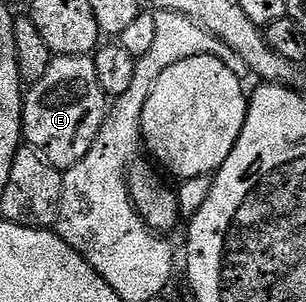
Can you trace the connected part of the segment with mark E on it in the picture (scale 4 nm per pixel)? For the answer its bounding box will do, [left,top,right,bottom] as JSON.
[24,55,110,169]

